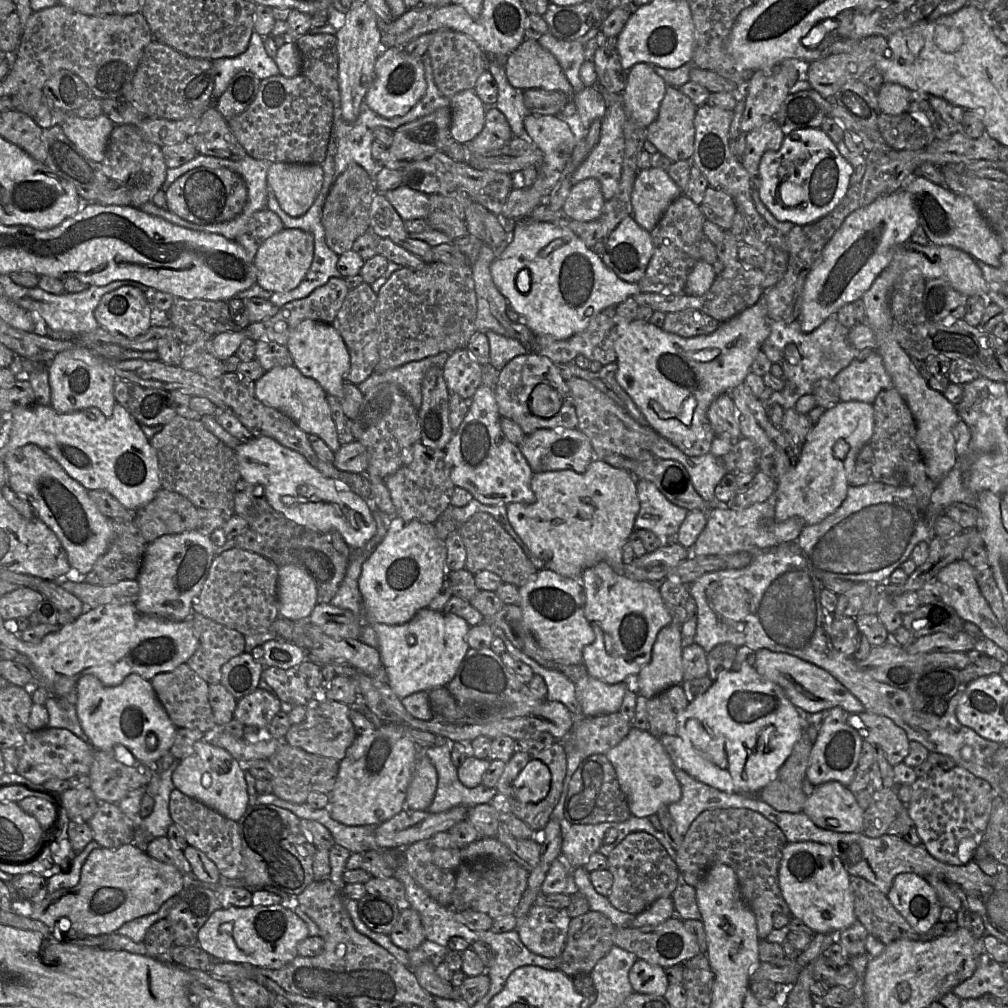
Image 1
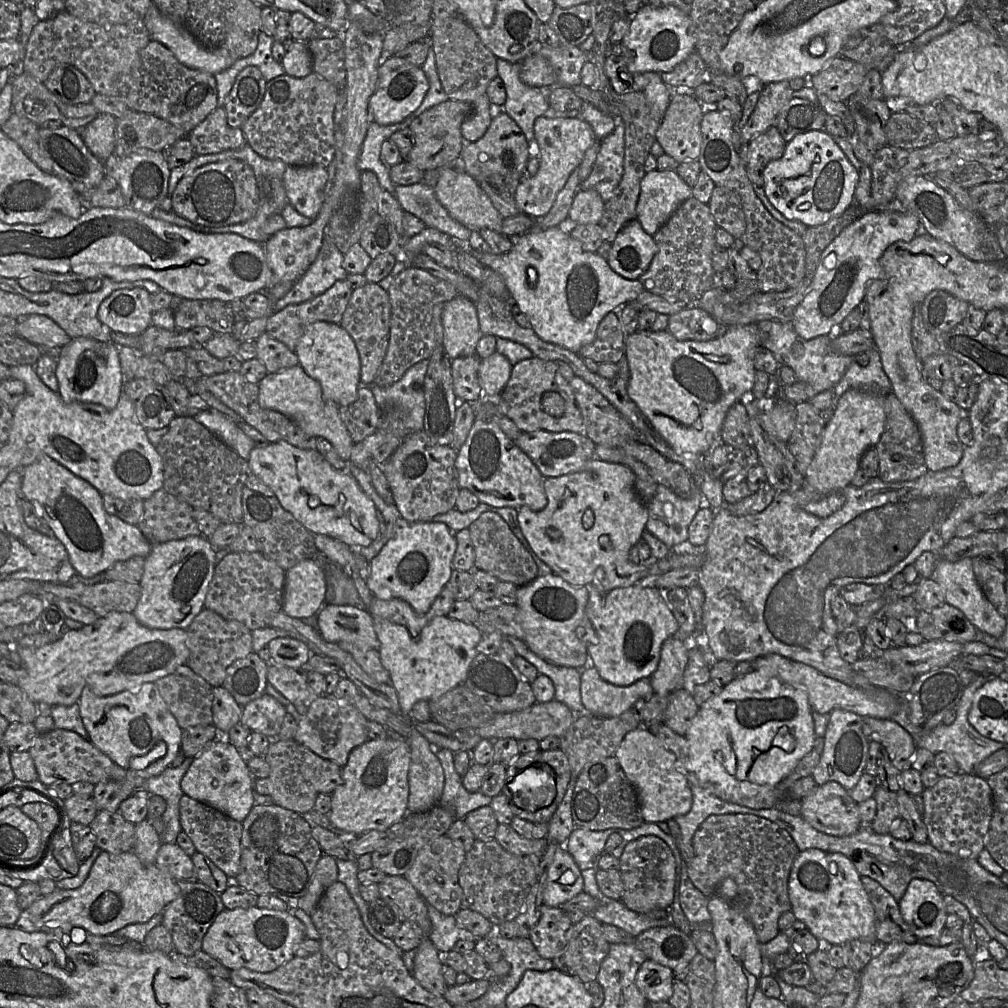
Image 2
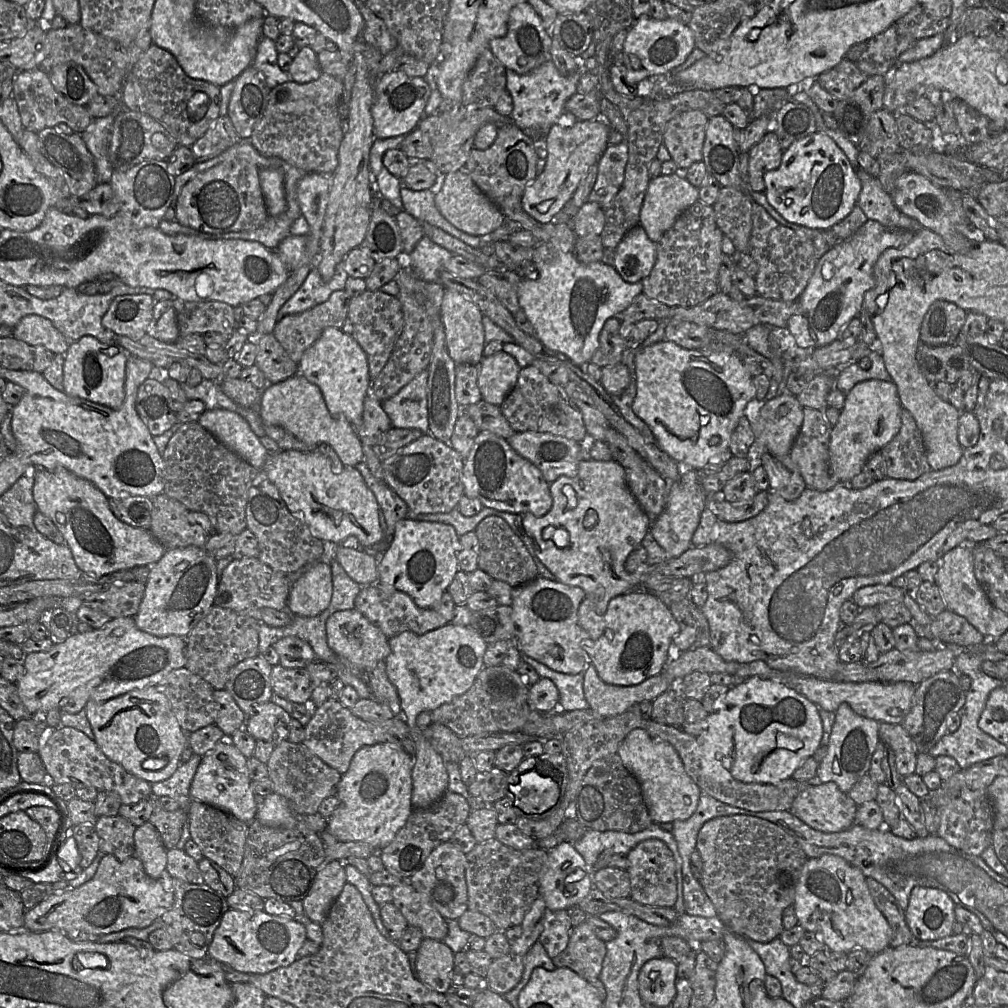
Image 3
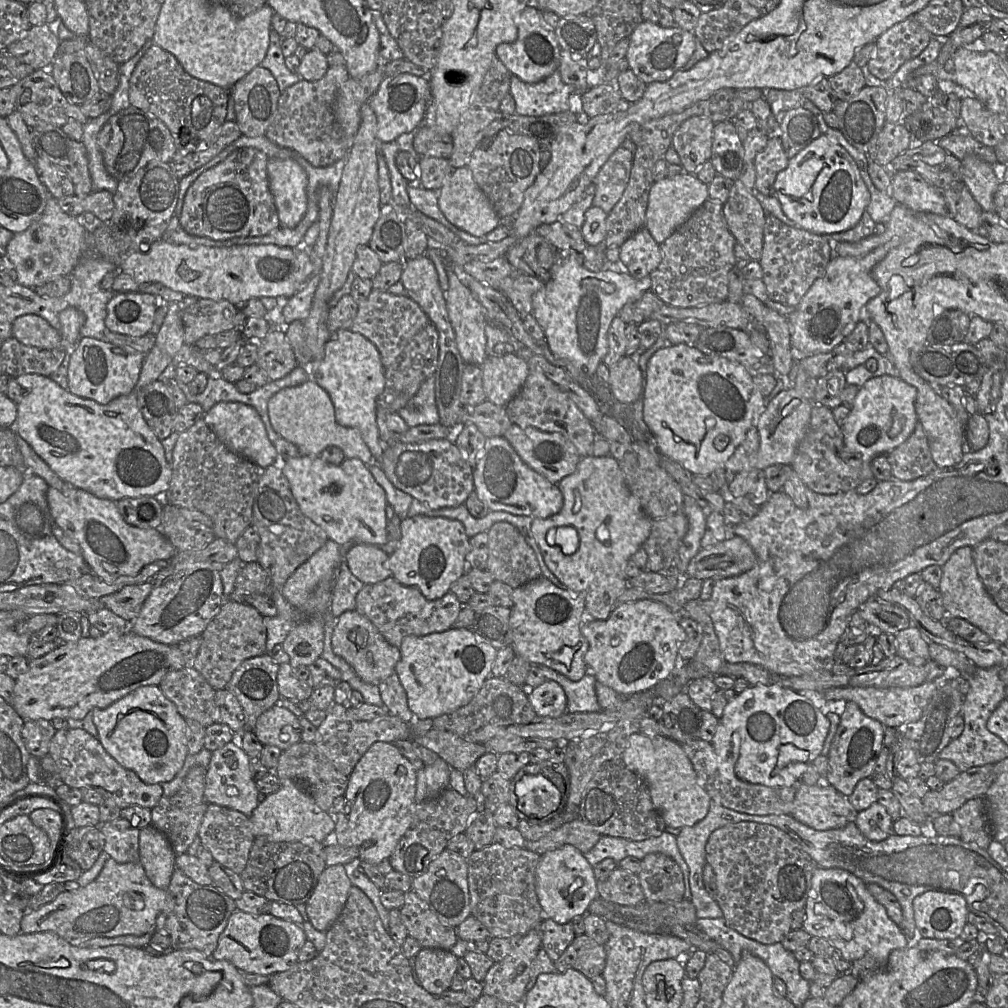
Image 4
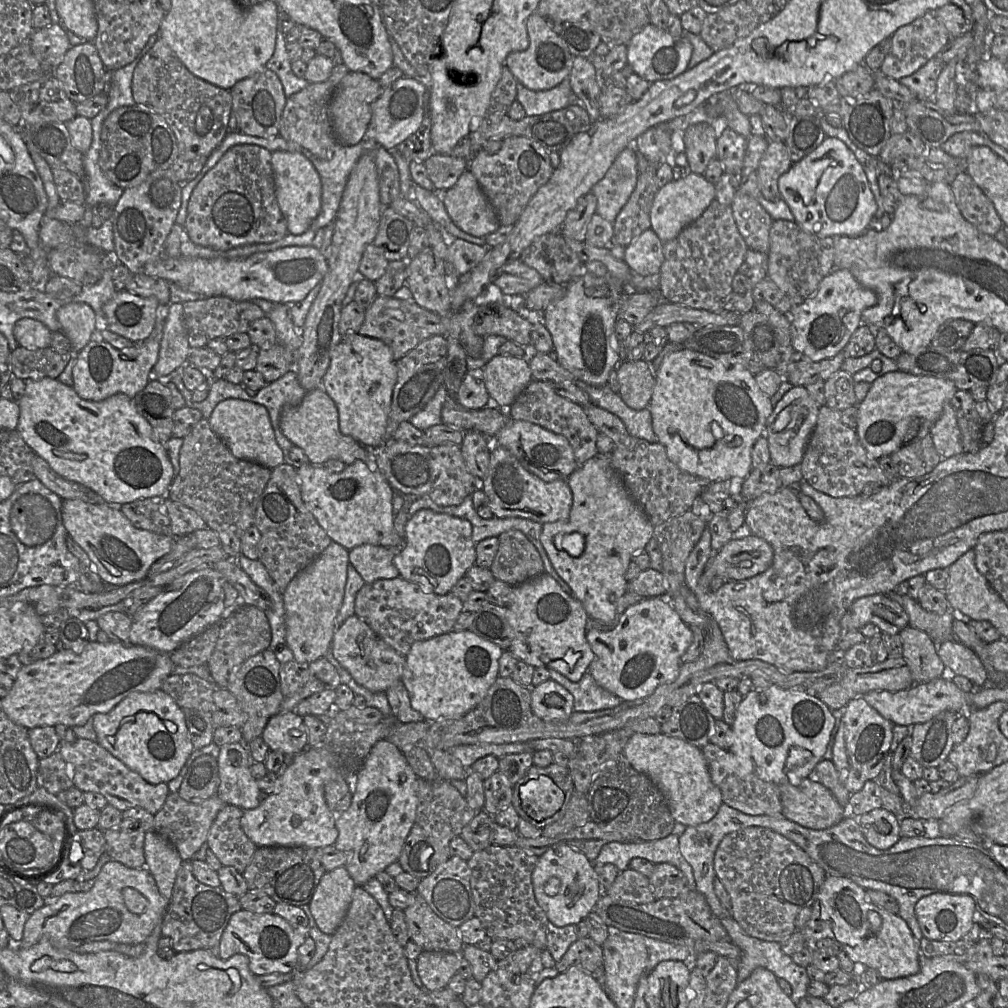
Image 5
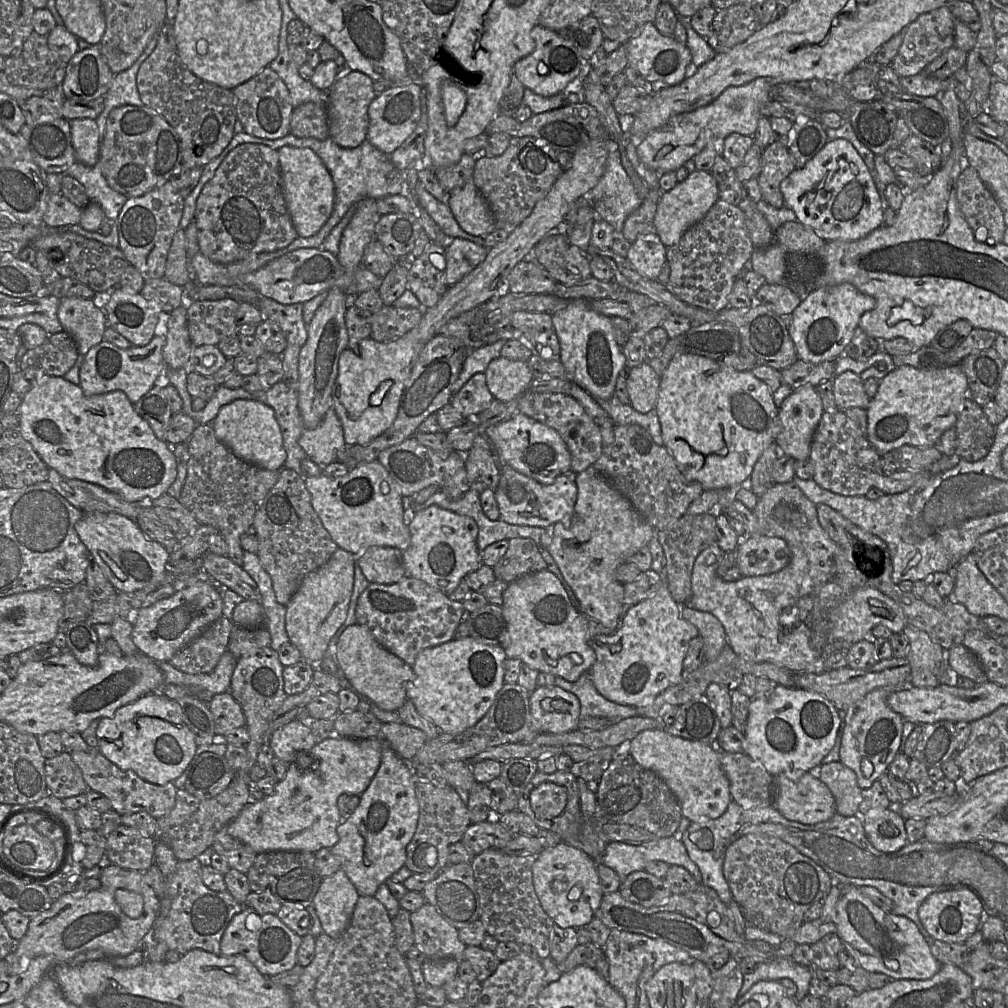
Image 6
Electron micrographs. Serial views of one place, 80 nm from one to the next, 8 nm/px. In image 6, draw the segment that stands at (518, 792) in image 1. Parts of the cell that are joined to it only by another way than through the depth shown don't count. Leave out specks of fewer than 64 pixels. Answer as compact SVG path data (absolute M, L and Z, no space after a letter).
M532 781L524 788L530 791L530 804L540 819L555 818L565 809L568 796L565 787L551 781L543 781L532 787Z

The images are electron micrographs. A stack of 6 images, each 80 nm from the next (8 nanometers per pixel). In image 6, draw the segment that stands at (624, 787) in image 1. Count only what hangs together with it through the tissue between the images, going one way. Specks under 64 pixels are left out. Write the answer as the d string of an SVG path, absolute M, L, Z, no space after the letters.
M652 729L640 732L630 741L630 755L642 767L654 771L666 782L679 801L683 817L691 822L720 817L732 801L729 780L720 764L718 744L702 744L668 734L662 729Z

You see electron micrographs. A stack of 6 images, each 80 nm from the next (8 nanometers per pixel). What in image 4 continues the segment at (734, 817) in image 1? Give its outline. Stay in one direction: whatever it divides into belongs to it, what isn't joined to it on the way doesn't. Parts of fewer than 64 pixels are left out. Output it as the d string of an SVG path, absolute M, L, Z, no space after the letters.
M738 822L716 829L711 833L705 846L706 862L709 864L716 878L716 902L722 910L722 917L726 924L743 936L763 944L781 942L784 936L791 931L791 914L795 910L803 909L811 889L811 879L818 865L814 860L782 830L767 824L756 822Z

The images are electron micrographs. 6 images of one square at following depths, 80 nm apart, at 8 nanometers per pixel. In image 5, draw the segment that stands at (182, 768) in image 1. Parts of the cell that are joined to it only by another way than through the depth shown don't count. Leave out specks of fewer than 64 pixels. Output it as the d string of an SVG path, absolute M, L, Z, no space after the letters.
M241 741L241 744L221 746L216 759L220 780L216 796L226 805L233 805L242 810L259 806L260 790L250 774L249 766L252 761L244 741Z

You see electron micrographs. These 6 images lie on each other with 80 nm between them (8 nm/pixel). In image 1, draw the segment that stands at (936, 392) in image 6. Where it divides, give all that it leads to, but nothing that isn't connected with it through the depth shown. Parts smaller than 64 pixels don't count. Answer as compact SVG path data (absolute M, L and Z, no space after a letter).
M839 401L834 407L826 409L821 419L809 432L798 462L777 481L774 493L775 521L783 522L797 517L808 525L814 525L834 513L847 496L849 477L856 467L857 455L866 444L869 444L873 432L873 404L860 401Z

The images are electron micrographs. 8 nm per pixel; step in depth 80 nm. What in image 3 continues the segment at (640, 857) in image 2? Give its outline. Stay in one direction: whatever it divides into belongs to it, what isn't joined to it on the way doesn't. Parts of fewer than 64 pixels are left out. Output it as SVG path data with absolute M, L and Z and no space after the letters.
M659 839L640 842L627 855L630 878L630 899L650 907L673 908L677 900L676 868L673 854Z

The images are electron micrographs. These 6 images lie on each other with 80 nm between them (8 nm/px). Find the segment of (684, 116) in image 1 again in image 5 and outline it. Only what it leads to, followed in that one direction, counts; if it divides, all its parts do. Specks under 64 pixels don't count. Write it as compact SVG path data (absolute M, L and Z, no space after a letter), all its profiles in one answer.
M702 122L689 126L683 133L684 153L689 169L703 174L709 162L717 156L718 129Z

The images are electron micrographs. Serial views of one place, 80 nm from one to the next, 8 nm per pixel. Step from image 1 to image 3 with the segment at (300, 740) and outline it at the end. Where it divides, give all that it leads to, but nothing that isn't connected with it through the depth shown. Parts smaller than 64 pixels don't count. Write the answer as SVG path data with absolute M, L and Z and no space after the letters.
M328 699L317 707L311 720L305 726L303 744L330 767L345 774L355 753L363 746L386 743L391 737L399 740L410 738L410 729L400 717L394 717L380 723L370 723L355 716L352 710L339 700Z

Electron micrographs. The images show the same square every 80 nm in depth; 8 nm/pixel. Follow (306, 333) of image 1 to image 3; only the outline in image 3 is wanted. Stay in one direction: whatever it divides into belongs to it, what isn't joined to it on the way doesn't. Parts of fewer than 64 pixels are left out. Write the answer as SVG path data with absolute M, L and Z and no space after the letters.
M327 327L302 355L298 372L317 385L331 416L347 420L358 429L362 425L364 399L371 385L367 355L358 342L341 328Z

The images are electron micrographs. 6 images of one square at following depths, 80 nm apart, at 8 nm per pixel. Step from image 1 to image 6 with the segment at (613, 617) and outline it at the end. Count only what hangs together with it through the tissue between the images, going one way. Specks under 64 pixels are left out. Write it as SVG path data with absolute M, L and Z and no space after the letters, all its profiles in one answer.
M662 584L653 596L628 609L613 634L591 638L590 645L596 653L596 661L590 668L592 681L598 692L610 701L636 708L647 706L662 691L681 681L683 660L691 640L698 635L698 628L683 618L681 606L673 599L667 585Z

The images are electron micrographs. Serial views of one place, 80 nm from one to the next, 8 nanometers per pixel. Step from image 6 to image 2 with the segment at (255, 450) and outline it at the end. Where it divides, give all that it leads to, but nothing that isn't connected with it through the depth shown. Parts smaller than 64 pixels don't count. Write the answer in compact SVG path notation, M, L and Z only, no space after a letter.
M215 409L203 411L193 418L234 450L242 459L248 460L256 443L231 419Z

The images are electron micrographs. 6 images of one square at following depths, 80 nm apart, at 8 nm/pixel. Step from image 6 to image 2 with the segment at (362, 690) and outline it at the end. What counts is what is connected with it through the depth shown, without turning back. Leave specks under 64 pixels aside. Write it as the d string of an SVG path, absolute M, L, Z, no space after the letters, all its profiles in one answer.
M326 604L317 613L317 630L330 643L350 642L362 650L380 647L371 614L358 607Z

